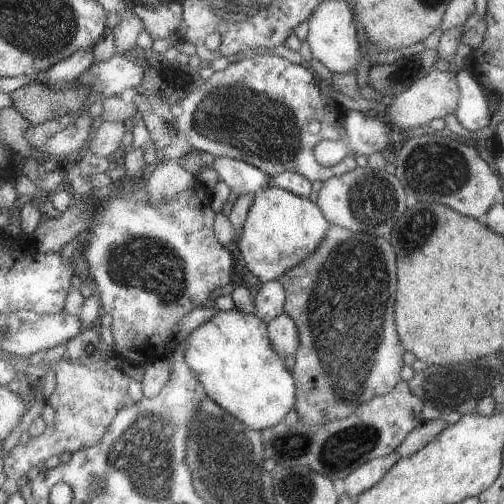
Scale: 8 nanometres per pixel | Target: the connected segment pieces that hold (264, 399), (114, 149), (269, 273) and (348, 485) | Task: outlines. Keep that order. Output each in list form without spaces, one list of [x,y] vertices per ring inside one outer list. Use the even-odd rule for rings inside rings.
[[[233,308],[219,311],[187,336],[188,354],[186,361],[204,382],[208,398],[219,404],[226,412],[237,418],[251,430],[269,431],[285,421],[289,412],[296,411],[298,385],[293,368],[287,368],[287,360],[277,352],[269,338],[268,323],[254,313],[246,314]]]
[[[104,121],[99,128],[93,130],[89,140],[89,152],[97,157],[116,159],[123,148],[123,136],[127,128],[120,121]]]
[[[271,184],[256,195],[237,243],[238,250],[248,270],[262,283],[267,283],[279,279],[313,255],[322,246],[331,226],[317,203]]]
[[[395,452],[366,463],[343,479],[343,494],[358,500],[365,492],[371,491],[378,483],[381,483],[399,460]]]

